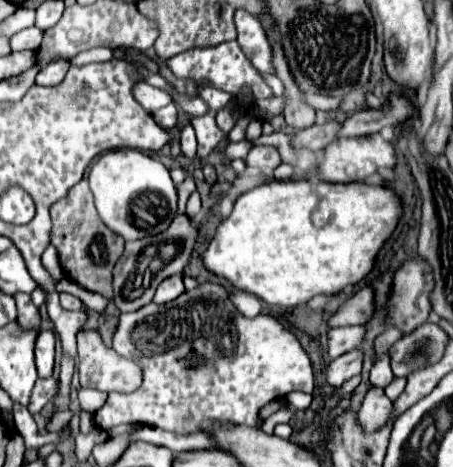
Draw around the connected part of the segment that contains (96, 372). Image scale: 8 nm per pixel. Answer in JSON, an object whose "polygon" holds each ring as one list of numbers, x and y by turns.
{"polygon":[[82,329,82,331,78,331,76,339,78,339,78,375,80,375,82,387,92,387,92,389,98,389,104,393,110,393,110,391,132,393,140,387,142,369,134,361,124,359,114,349,106,347,96,329]]}

